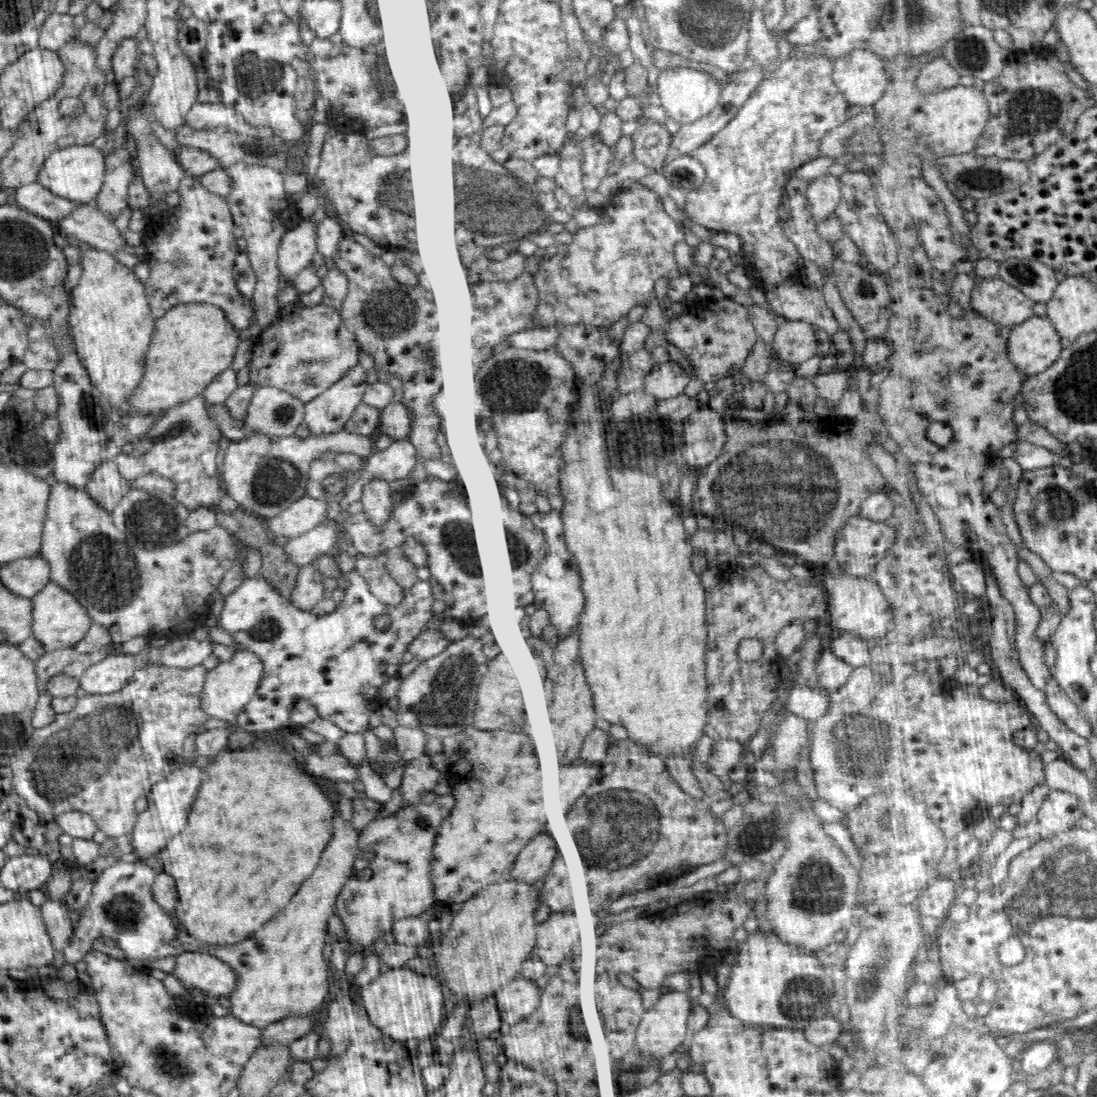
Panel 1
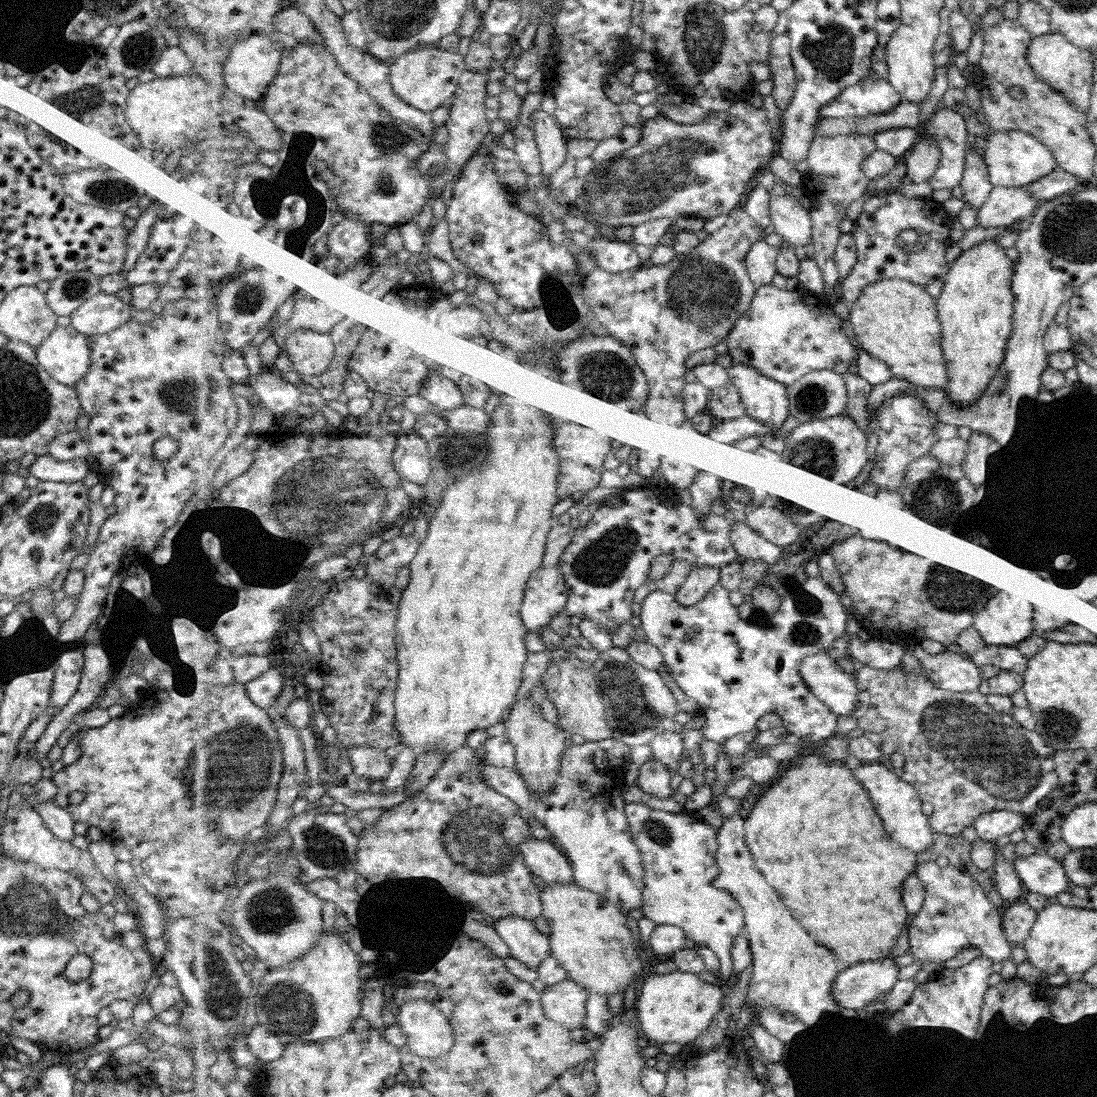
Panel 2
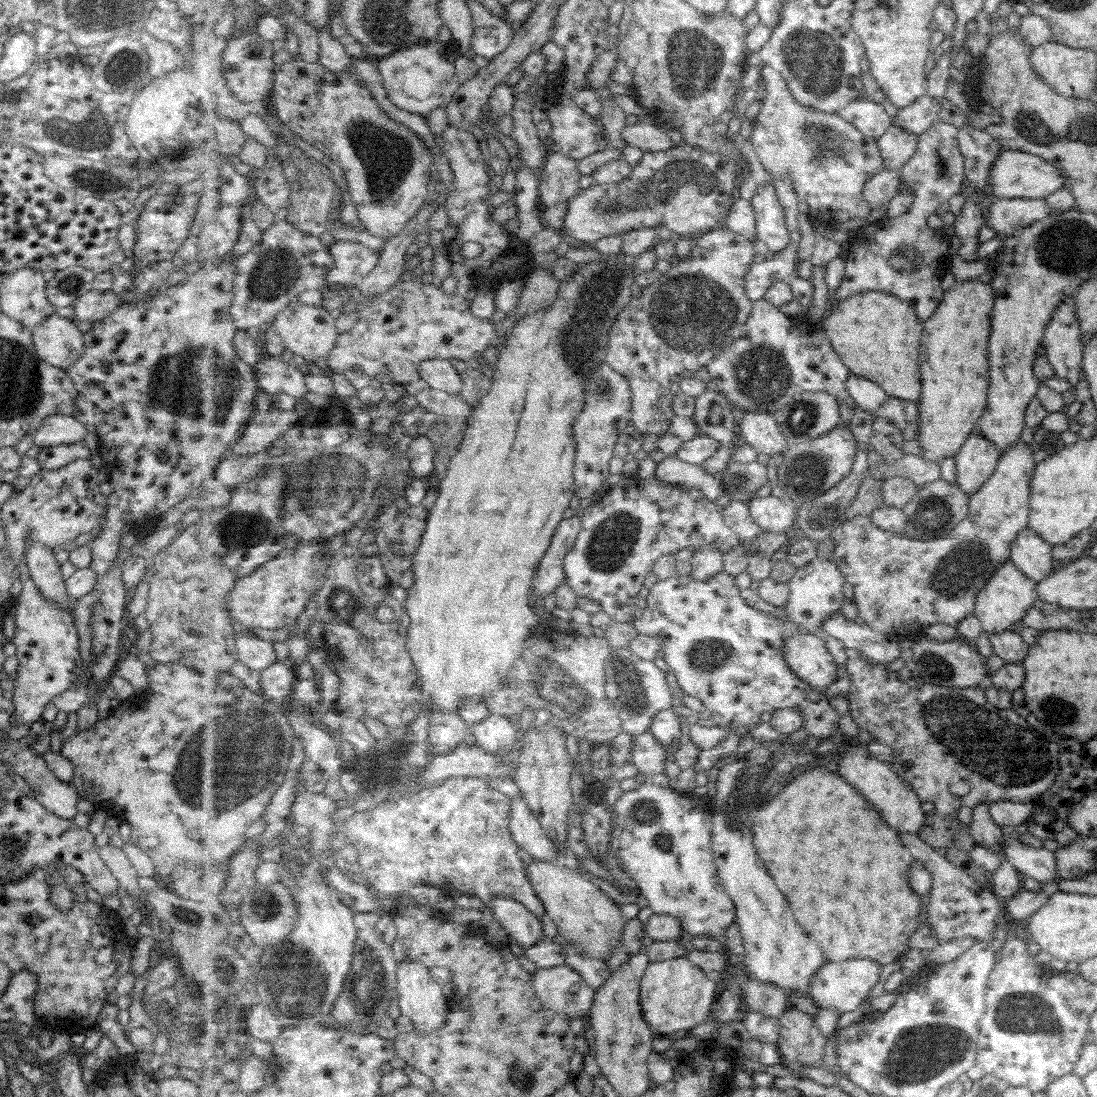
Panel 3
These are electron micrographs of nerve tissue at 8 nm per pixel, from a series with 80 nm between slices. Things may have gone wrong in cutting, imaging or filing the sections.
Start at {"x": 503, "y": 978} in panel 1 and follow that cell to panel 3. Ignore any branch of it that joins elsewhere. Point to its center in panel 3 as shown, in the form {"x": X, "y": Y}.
{"x": 590, "y": 921}

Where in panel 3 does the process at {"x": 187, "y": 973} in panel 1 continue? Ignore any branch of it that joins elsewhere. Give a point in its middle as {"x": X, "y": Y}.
{"x": 841, "y": 986}

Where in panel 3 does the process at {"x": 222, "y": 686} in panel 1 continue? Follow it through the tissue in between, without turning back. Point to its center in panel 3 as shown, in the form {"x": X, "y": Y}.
{"x": 807, "y": 655}

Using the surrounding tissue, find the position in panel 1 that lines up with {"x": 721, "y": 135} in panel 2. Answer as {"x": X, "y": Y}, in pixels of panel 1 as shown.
{"x": 367, "y": 163}

